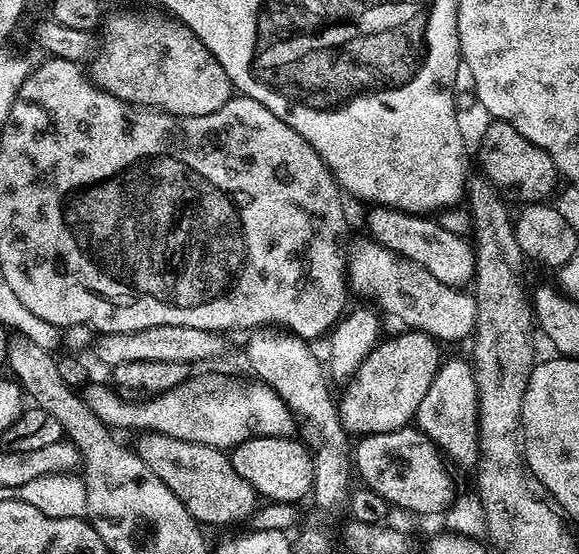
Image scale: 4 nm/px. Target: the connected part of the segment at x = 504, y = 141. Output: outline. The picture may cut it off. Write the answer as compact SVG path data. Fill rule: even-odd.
M492 119L491 125L483 132L483 141L479 144L479 164L483 167L486 179L492 188L498 190L508 201L520 200L520 205L526 206L542 201L551 192L551 187L557 181L555 164L529 138L517 134L512 124L503 120Z

